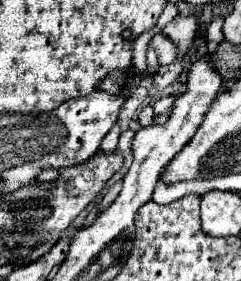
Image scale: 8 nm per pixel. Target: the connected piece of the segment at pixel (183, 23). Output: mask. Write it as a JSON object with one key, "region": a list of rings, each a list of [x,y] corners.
{"region":[[[175,17],[167,27],[165,33],[175,41],[177,53],[183,55],[185,49],[191,45],[193,37],[199,33],[199,25],[195,17]]]}

